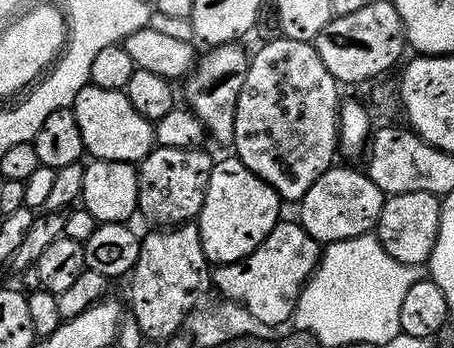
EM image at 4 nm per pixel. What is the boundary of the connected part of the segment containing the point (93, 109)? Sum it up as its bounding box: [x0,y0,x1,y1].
[71,82,154,164]

